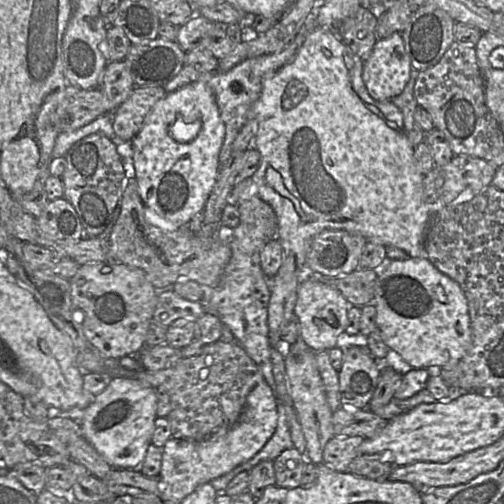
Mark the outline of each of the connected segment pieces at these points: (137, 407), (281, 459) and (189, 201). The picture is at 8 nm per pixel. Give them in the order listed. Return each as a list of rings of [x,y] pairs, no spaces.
[[[113,378],[108,387],[80,413],[80,427],[84,438],[100,453],[113,469],[137,469],[144,461],[157,418],[158,401],[155,389],[128,378]]]
[[[295,448],[284,450],[274,461],[275,486],[296,488],[301,486],[306,456]]]
[[[203,80],[169,92],[155,103],[131,141],[135,179],[143,201],[145,220],[149,224],[165,231],[175,231],[188,224],[204,207],[221,168],[219,153],[224,136],[225,125],[214,92]]]

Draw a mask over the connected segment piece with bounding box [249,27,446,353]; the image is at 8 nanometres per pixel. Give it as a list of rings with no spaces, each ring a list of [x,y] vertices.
[[[316,27],[306,36],[295,57],[273,75],[264,79],[260,97],[249,112],[249,118],[257,120],[257,133],[251,147],[260,153],[259,166],[251,178],[256,186],[258,196],[271,206],[276,215],[278,223],[277,239],[283,248],[282,264],[277,274],[270,278],[270,299],[268,304],[269,342],[271,347],[280,353],[283,353],[284,347],[291,345],[281,339],[281,331],[285,325],[295,319],[294,309],[297,300],[297,290],[299,283],[304,278],[304,271],[306,271],[307,250],[315,235],[324,230],[344,230],[358,233],[365,237],[368,242],[379,243],[385,247],[393,246],[403,250],[411,258],[418,258],[425,254],[425,237],[433,214],[446,206],[443,205],[440,196],[437,202],[433,204],[426,202],[424,199],[424,175],[418,171],[415,164],[415,147],[408,139],[408,133],[404,127],[403,114],[391,101],[379,102],[371,98],[362,79],[363,63],[340,37],[326,28]]]

